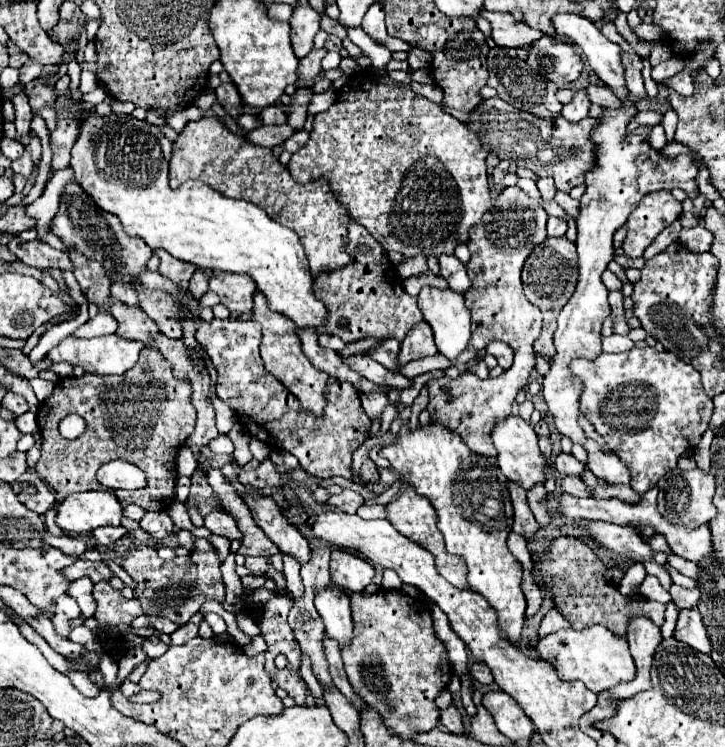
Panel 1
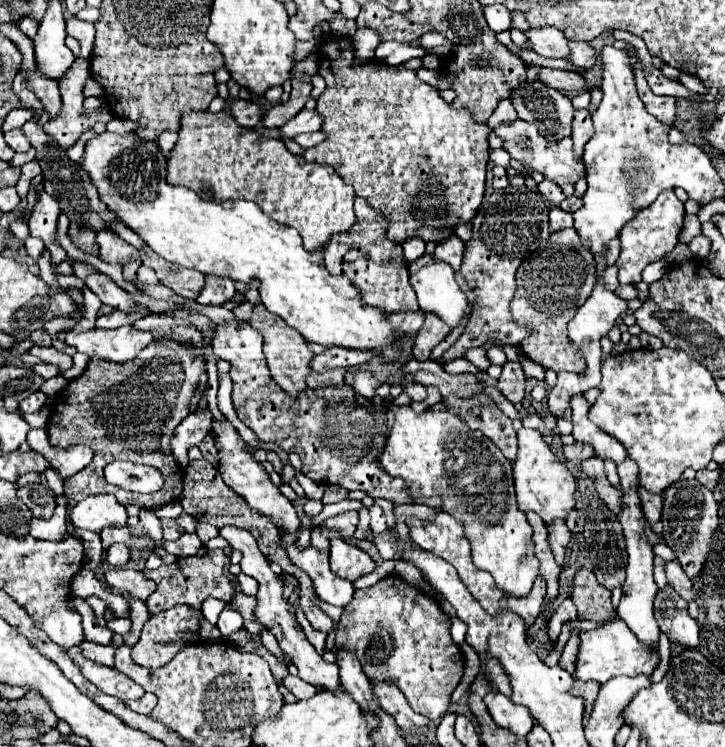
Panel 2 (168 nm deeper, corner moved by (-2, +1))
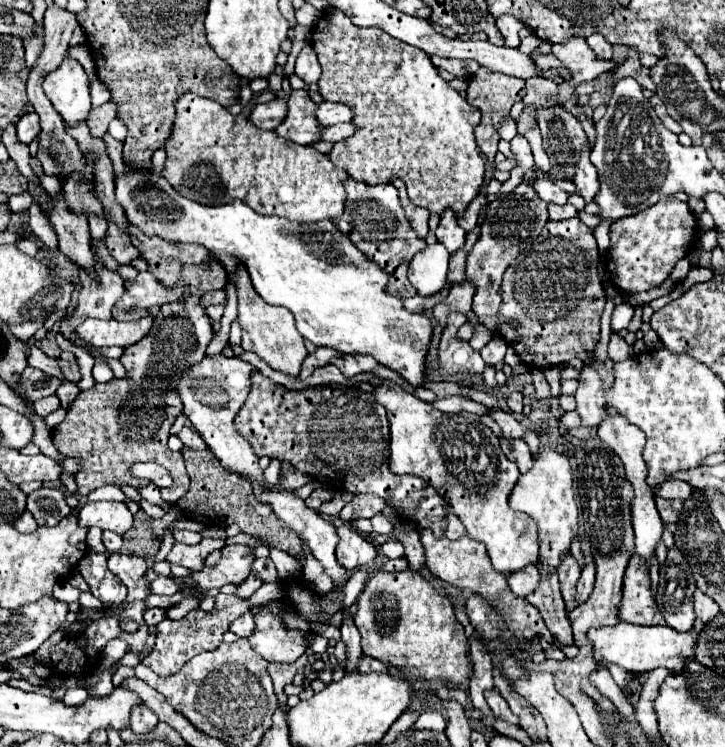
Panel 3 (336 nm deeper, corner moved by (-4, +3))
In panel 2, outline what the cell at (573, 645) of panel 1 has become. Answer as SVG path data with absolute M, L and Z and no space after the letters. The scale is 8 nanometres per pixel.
M623 620L607 622L605 626L599 626L589 632L579 632L579 654L575 662L573 676L583 682L597 682L605 684L607 680L615 676L639 676L639 674L651 674L655 666L659 664L659 654L653 650L647 650L647 646L639 644L635 634L627 628Z

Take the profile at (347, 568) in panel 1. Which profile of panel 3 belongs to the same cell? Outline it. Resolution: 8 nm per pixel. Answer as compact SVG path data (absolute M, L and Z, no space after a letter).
M341 524L337 528L339 534L339 544L337 544L337 562L347 568L353 570L357 566L369 564L375 556L377 550L373 546L373 542L369 542L365 536L361 536L355 528L351 528L349 524Z

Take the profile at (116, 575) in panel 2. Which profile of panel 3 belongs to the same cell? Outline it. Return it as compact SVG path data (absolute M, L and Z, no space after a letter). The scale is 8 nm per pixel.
M157 576L151 582L151 592L153 594L175 594L179 590L179 584L171 576Z

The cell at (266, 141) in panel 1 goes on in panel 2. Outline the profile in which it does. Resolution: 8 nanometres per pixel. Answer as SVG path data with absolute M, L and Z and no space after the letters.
M301 110L299 114L295 114L289 122L285 122L279 132L283 138L295 138L301 132L315 132L321 126L321 118L315 110Z

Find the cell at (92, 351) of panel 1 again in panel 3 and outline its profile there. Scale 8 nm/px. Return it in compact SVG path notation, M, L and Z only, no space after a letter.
M147 314L145 318L137 320L137 322L119 322L119 320L95 320L95 318L87 318L81 326L77 326L79 336L93 344L93 346L119 346L119 348L127 348L131 344L135 344L137 340L141 340L141 336L145 336L151 330L153 324L153 316Z

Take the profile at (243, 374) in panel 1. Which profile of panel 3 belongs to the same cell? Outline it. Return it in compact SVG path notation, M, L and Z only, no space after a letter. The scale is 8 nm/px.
M261 372L251 376L251 392L237 414L237 430L249 440L255 454L279 458L293 464L297 470L309 474L313 480L321 482L329 490L345 490L351 494L371 492L381 496L395 512L399 520L411 522L423 530L431 530L435 538L445 536L447 514L451 512L449 502L433 486L417 476L397 476L389 470L389 422L387 412L375 402L371 392L359 390L355 386L313 386L307 390L287 390L273 380L265 378Z

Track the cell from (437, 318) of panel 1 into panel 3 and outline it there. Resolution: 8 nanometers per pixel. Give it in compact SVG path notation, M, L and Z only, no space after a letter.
M441 242L427 244L417 252L409 264L409 280L419 296L431 296L439 292L447 282L451 254Z

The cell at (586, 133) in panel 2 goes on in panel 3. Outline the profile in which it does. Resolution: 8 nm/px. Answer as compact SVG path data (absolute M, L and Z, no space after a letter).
M585 146L585 152L581 152L581 160L577 164L577 174L575 174L575 186L577 194L585 202L593 202L597 192L599 192L599 180L597 180L597 170L593 168L589 160L589 146Z

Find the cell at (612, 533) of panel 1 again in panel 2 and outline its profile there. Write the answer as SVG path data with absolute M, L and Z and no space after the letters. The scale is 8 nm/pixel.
M665 562L665 574L667 574L667 584L673 586L675 592L679 592L685 600L695 598L695 594L691 592L691 580L677 562Z

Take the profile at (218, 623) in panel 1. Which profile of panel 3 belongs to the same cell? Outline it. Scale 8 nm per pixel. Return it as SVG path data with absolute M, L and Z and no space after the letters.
M249 610L245 612L243 616L239 616L231 628L229 628L233 634L237 634L239 638L249 638L253 632L255 632L255 614Z

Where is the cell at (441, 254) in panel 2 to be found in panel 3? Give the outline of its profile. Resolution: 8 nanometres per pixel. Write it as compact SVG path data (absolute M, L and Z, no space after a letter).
M449 208L441 214L441 220L439 220L435 234L437 234L437 240L441 244L445 244L445 248L451 254L455 254L465 244L465 230L457 224L457 216Z

